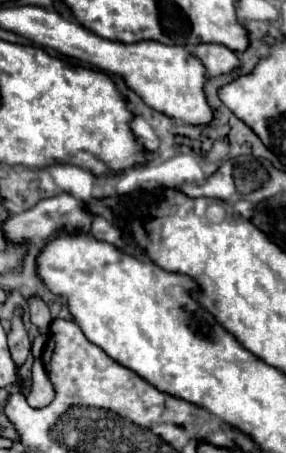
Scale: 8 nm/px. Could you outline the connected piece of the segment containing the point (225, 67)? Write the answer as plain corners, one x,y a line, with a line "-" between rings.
200,43
200,45
192,47
190,53
204,63
208,75
212,75
212,77
222,75
222,73
230,73
240,65
240,61
234,55
234,51
230,51
226,45

